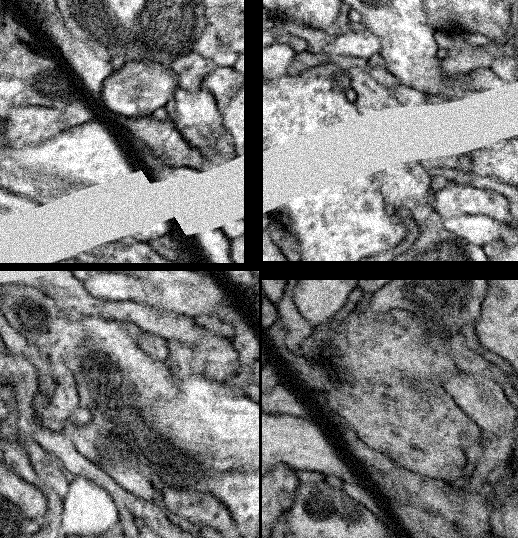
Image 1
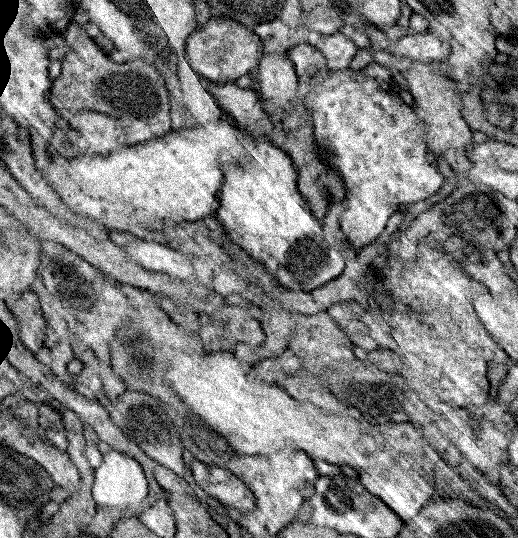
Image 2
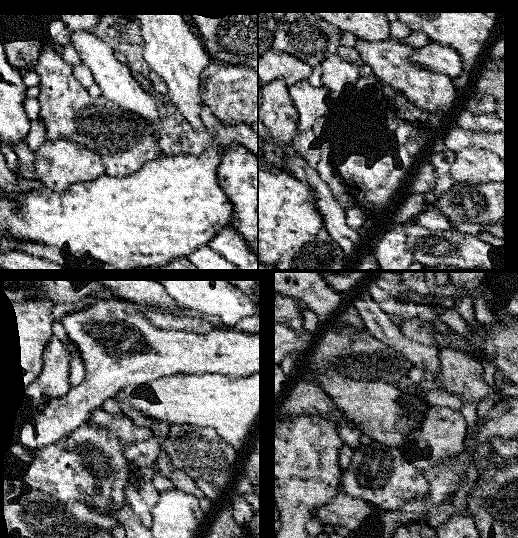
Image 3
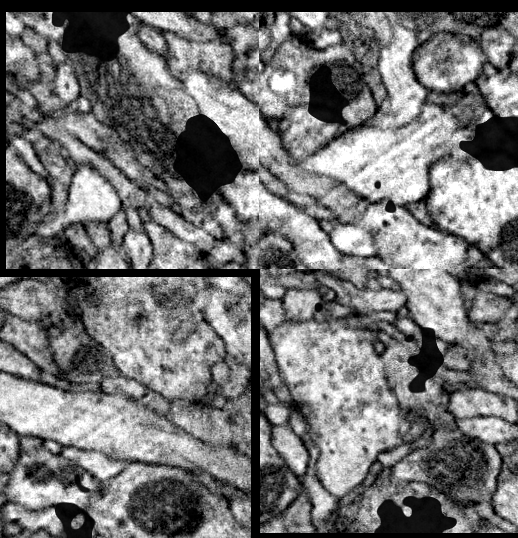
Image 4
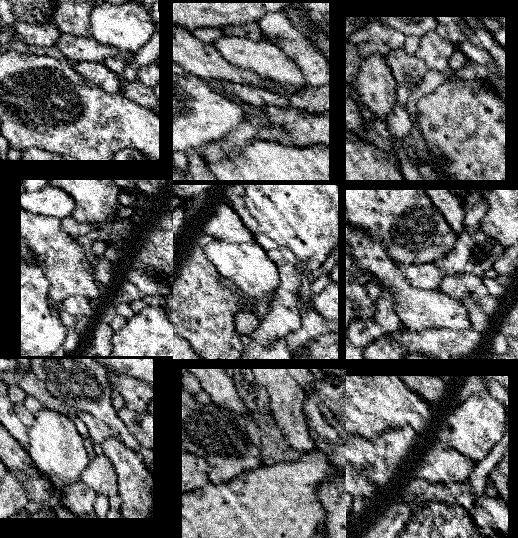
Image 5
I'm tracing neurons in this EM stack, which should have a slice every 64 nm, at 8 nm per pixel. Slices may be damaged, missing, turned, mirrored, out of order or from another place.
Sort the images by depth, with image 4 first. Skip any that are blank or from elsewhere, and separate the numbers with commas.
4, 1, 2, 5, 3

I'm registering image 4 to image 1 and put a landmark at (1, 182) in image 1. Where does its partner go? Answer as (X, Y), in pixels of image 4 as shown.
(278, 191)

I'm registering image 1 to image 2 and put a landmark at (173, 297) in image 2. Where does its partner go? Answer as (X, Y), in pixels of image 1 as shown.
(141, 324)

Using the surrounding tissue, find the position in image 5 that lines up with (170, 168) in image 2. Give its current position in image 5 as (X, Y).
(265, 502)

